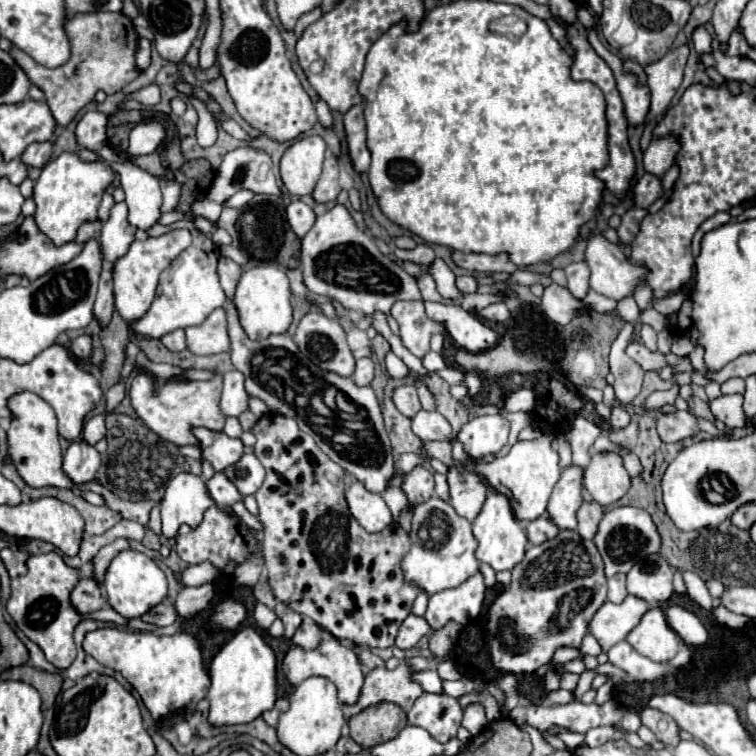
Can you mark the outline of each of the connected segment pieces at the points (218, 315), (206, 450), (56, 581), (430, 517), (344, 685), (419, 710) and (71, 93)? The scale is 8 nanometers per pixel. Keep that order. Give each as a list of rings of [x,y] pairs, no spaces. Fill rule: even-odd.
[[[220,307],[208,315],[202,325],[186,329],[188,349],[194,355],[210,355],[222,353],[230,349],[228,329],[226,329],[226,311]]]
[[[194,429],[194,435],[200,441],[204,459],[210,461],[218,473],[238,463],[240,457],[244,455],[244,443],[240,439],[228,437],[224,431]]]
[[[56,551],[46,555],[32,555],[28,559],[30,571],[22,577],[12,579],[12,595],[6,605],[8,613],[16,621],[18,629],[24,631],[24,635],[34,641],[46,655],[46,659],[56,665],[58,669],[70,667],[70,663],[76,659],[76,645],[74,645],[74,629],[82,619],[92,618],[102,622],[112,622],[117,626],[127,627],[128,620],[117,613],[109,604],[99,611],[88,615],[82,615],[74,609],[70,601],[70,593],[78,583],[80,571],[74,567],[68,567]]]
[[[432,497],[426,503],[420,503],[414,507],[414,519],[412,519],[412,549],[402,561],[402,571],[406,575],[406,581],[418,583],[428,595],[458,587],[464,583],[474,571],[478,571],[478,559],[474,555],[478,541],[472,535],[472,523],[464,517],[460,517],[454,507],[440,497]]]
[[[324,639],[316,649],[312,651],[304,651],[302,647],[292,647],[286,657],[284,657],[284,663],[282,663],[282,671],[286,675],[286,679],[292,683],[292,685],[298,685],[302,683],[304,679],[312,677],[312,675],[320,675],[320,677],[326,677],[330,679],[336,687],[338,687],[338,697],[342,703],[356,703],[358,701],[358,695],[360,695],[360,689],[362,689],[362,679],[364,679],[364,673],[360,669],[360,659],[358,655],[348,649],[348,647],[342,647],[338,641],[332,641],[332,639]]]
[[[422,693],[408,711],[408,725],[418,725],[426,729],[440,743],[456,737],[460,723],[462,707],[454,697],[446,693]]]
[[[76,13],[66,23],[66,33],[72,41],[72,57],[68,63],[56,69],[42,67],[30,55],[18,47],[10,47],[12,59],[26,71],[28,79],[46,93],[46,103],[60,127],[68,125],[74,115],[88,105],[96,91],[106,91],[108,95],[122,91],[130,81],[134,81],[142,71],[136,65],[138,35],[132,21],[124,13]]]

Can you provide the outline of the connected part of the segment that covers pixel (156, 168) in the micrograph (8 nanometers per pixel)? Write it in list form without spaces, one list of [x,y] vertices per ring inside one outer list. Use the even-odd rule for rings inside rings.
[[[156,151],[156,153],[150,153],[150,155],[140,155],[140,157],[136,157],[132,163],[138,165],[140,169],[144,169],[144,171],[150,171],[154,177],[170,175],[170,171],[162,165],[160,155],[162,155],[162,151]]]

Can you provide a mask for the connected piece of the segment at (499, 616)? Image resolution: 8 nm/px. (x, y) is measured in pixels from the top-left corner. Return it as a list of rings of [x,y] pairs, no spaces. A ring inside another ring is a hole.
[[[560,531],[556,539],[550,539],[542,545],[532,547],[530,551],[526,551],[526,559],[522,563],[518,563],[518,567],[512,571],[512,583],[510,587],[492,603],[490,611],[488,611],[488,643],[490,643],[490,653],[492,653],[492,661],[496,665],[496,669],[506,671],[506,673],[532,673],[536,671],[540,665],[550,663],[554,651],[562,645],[572,645],[572,647],[580,647],[580,641],[584,637],[584,633],[588,631],[588,621],[594,617],[594,613],[604,605],[606,601],[606,575],[604,575],[604,565],[602,565],[602,557],[596,549],[596,545],[592,541],[582,539],[576,531]]]

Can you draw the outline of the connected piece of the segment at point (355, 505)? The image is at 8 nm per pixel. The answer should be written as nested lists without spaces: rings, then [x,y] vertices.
[[[354,481],[346,491],[346,501],[350,507],[350,513],[356,517],[356,521],[368,531],[378,533],[384,527],[392,525],[392,513],[388,505],[384,503],[380,493],[370,493],[364,489],[360,481]]]

